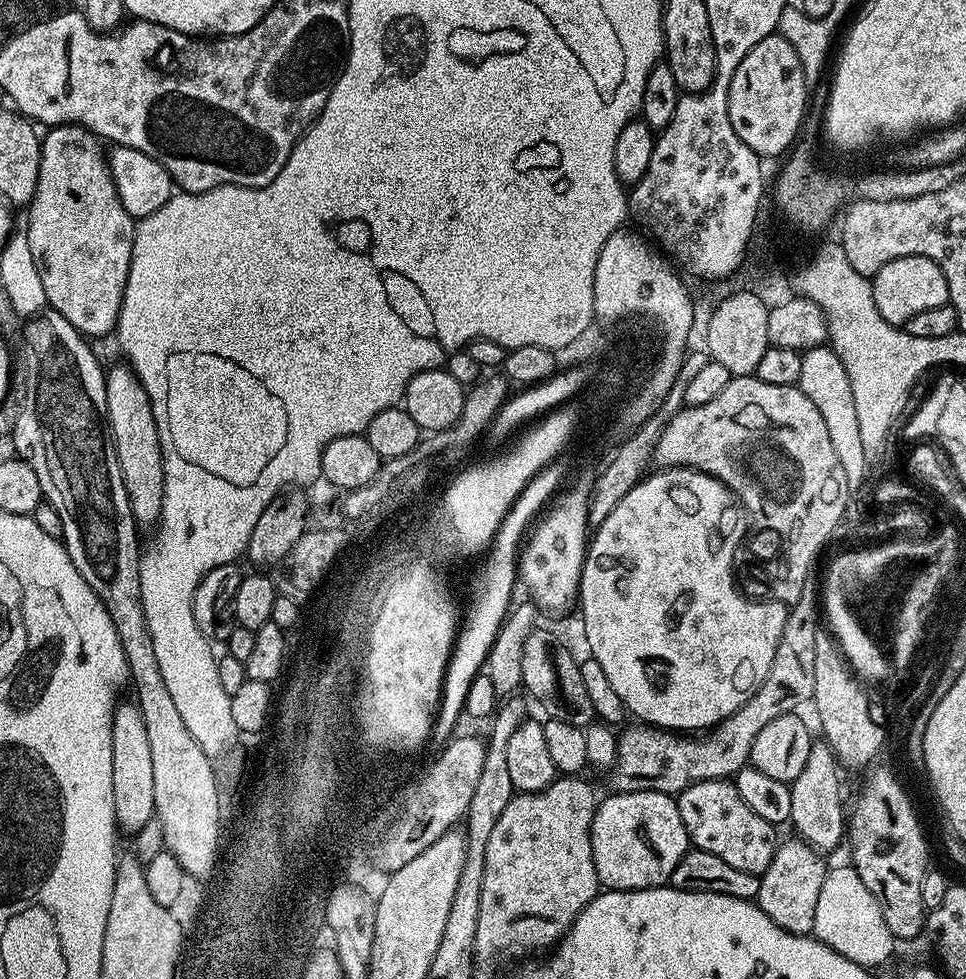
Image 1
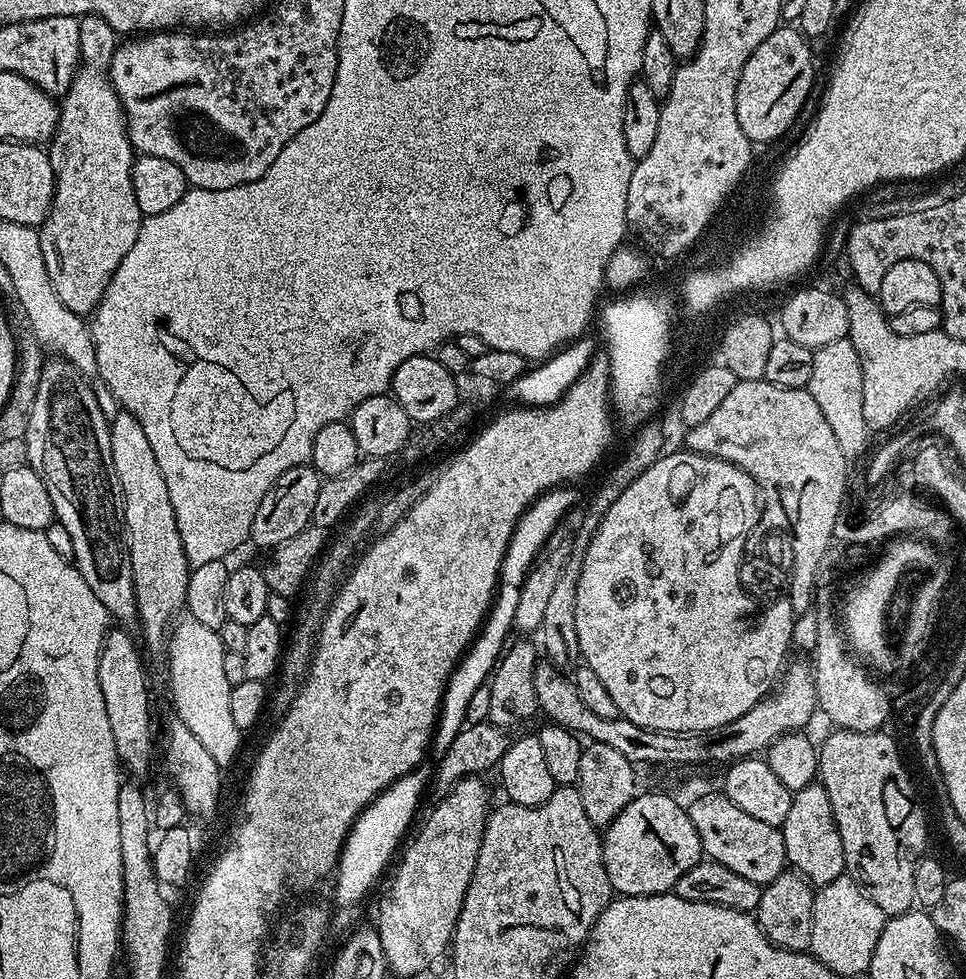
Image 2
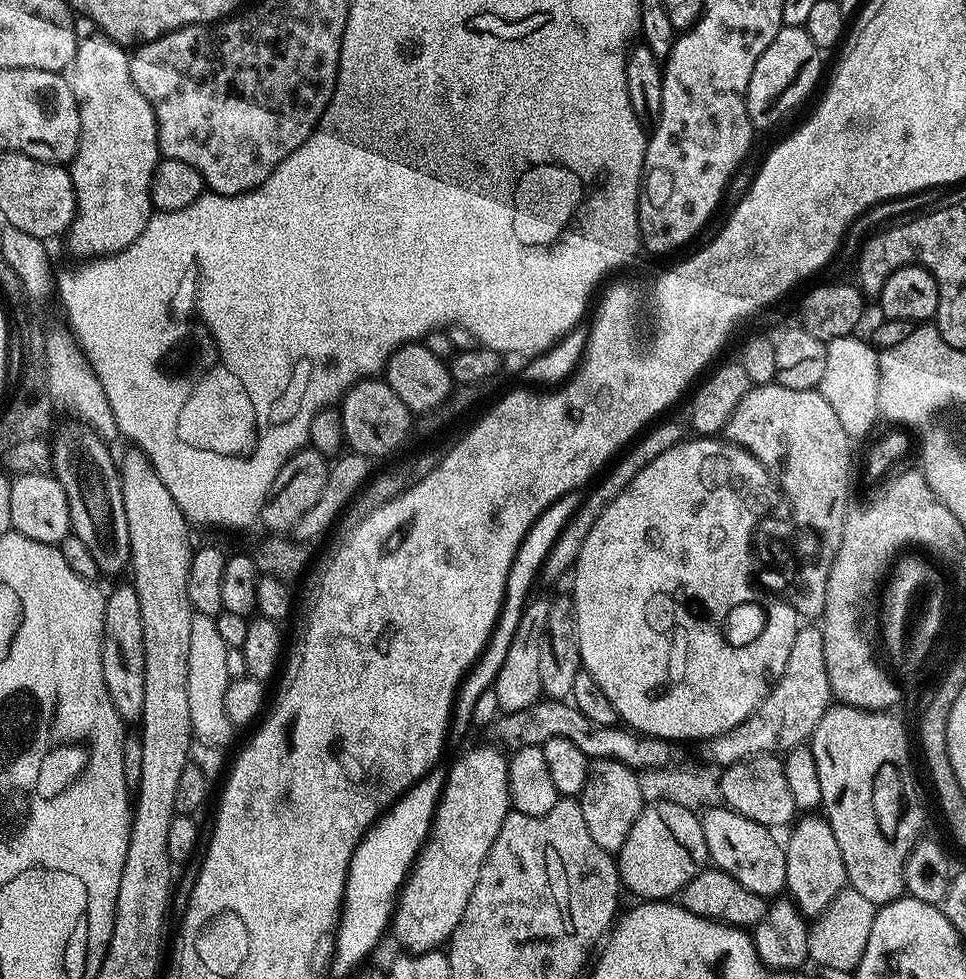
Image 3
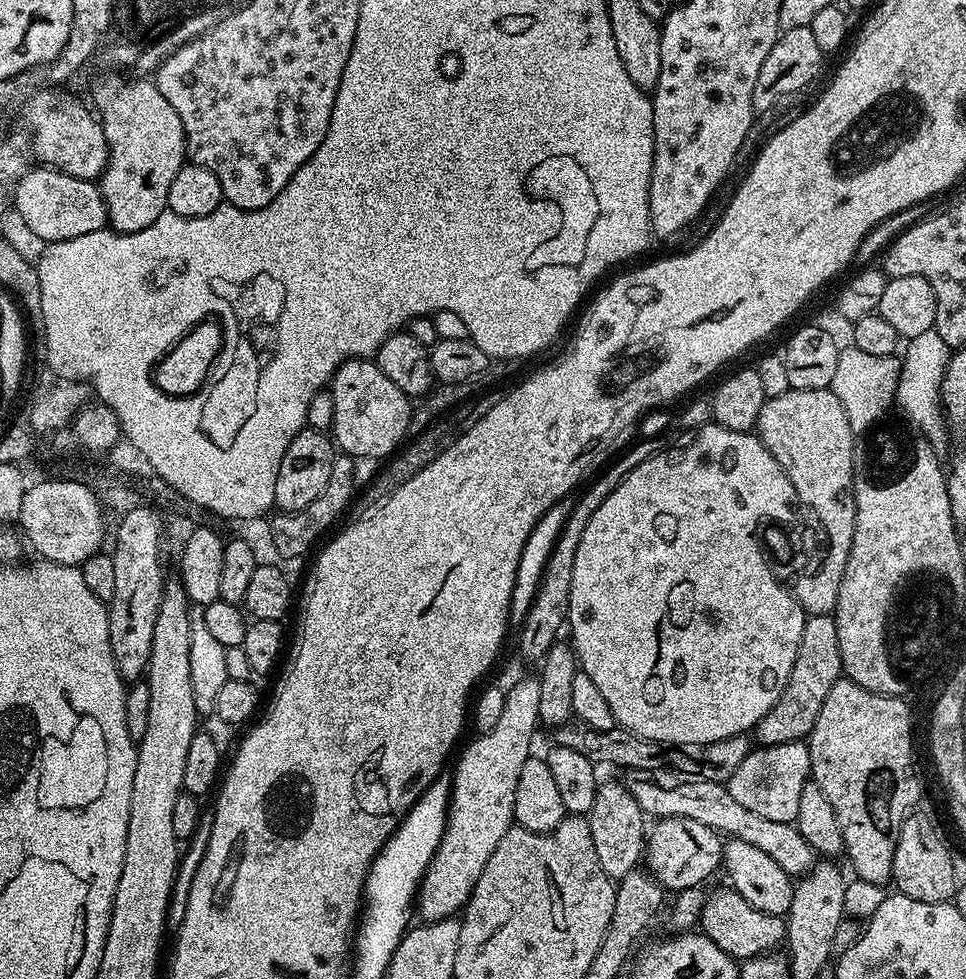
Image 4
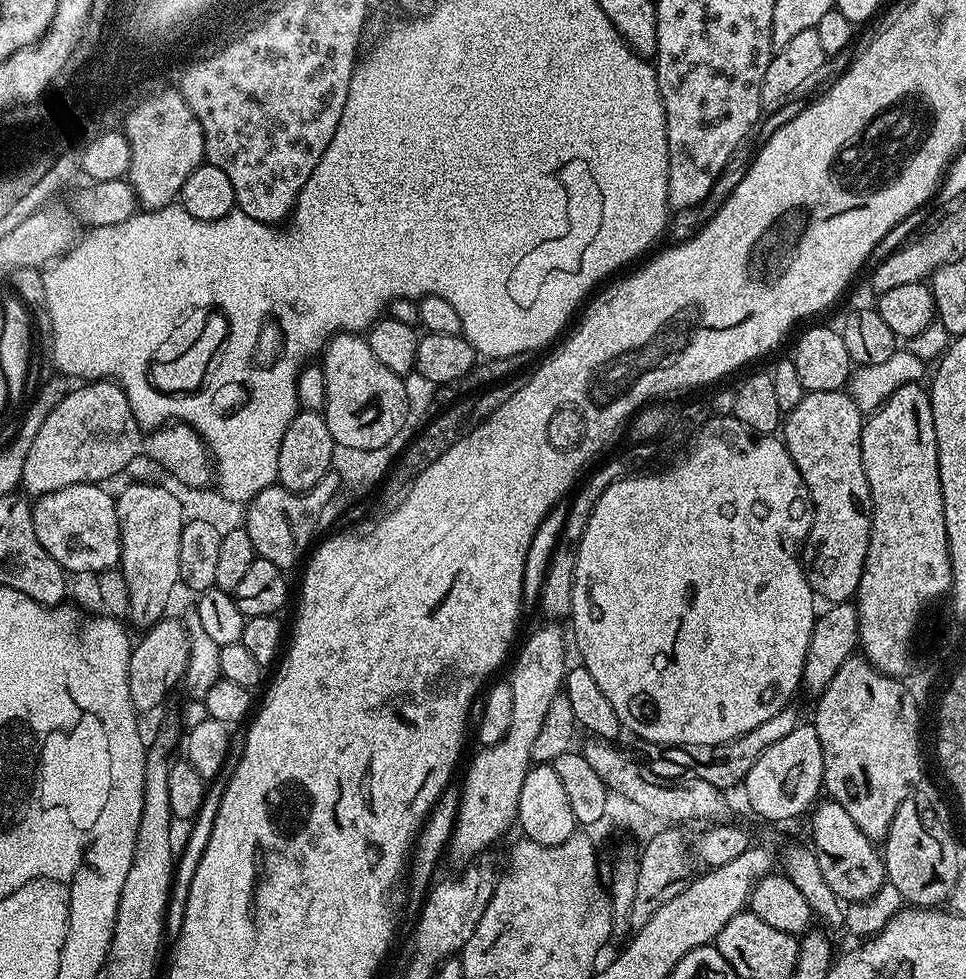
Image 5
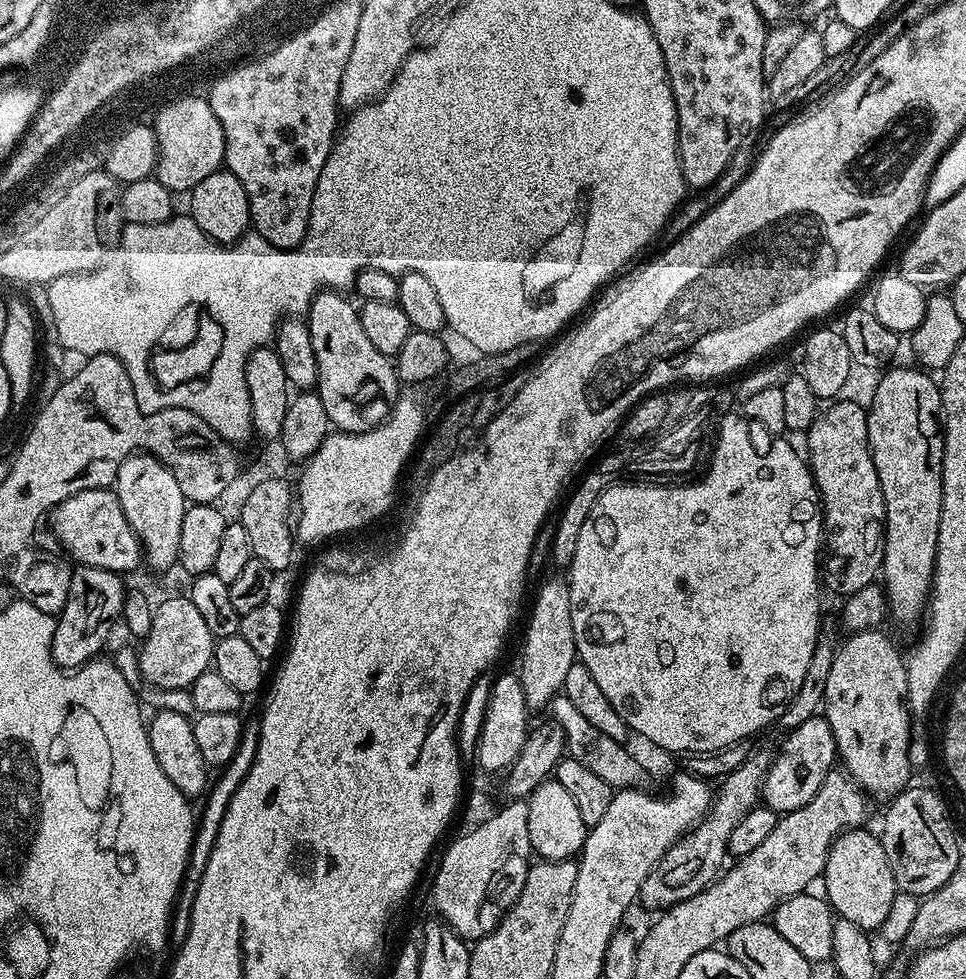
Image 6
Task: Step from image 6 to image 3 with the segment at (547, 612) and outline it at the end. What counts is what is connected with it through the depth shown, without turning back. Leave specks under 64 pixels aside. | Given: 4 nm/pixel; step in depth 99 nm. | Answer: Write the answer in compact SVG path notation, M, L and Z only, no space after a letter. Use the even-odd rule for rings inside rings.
M472 748L465 756L458 757L452 766L450 765L447 769L447 780L443 792L440 793L436 812L433 814L432 827L428 832L428 839L425 841L424 847L417 854L411 872L409 872L403 887L400 889L399 897L395 902L395 915L391 919L391 931L396 931L396 936L402 943L412 944L411 951L413 953L436 950L441 947L440 943L443 940L444 943L451 941L452 932L462 918L462 910L466 910L466 902L470 898L474 886L478 886L478 874L482 874L482 862L486 858L490 846L494 846L494 838L498 838L498 830L502 830L502 822L508 817L510 811L510 801L508 798L508 762L509 757L507 755L503 756L496 748Z

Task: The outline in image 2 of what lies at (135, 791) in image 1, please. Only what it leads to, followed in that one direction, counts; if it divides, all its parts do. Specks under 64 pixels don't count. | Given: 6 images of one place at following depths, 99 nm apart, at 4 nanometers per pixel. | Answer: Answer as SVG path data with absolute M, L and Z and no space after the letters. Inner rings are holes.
M120 626L113 627L104 636L104 645L102 646L102 650L100 651L100 657L98 658L98 686L102 690L102 702L106 706L106 719L109 720L109 722L110 722L110 734L114 734L114 750L116 751L116 759L120 761L120 763L122 765L122 768L123 768L123 771L125 773L127 773L127 775L128 775L128 772L129 772L129 774L132 775L132 776L144 776L152 768L152 708L151 708L150 705L148 705L148 676L147 676L146 673L144 673L144 660L143 660L142 657L140 657L141 649L138 647L138 644L137 644L138 649L136 649L136 644L135 644L134 641L132 641L131 634L128 633L128 632L123 632L123 630L120 629L120 628L123 628L123 627L120 627Z

